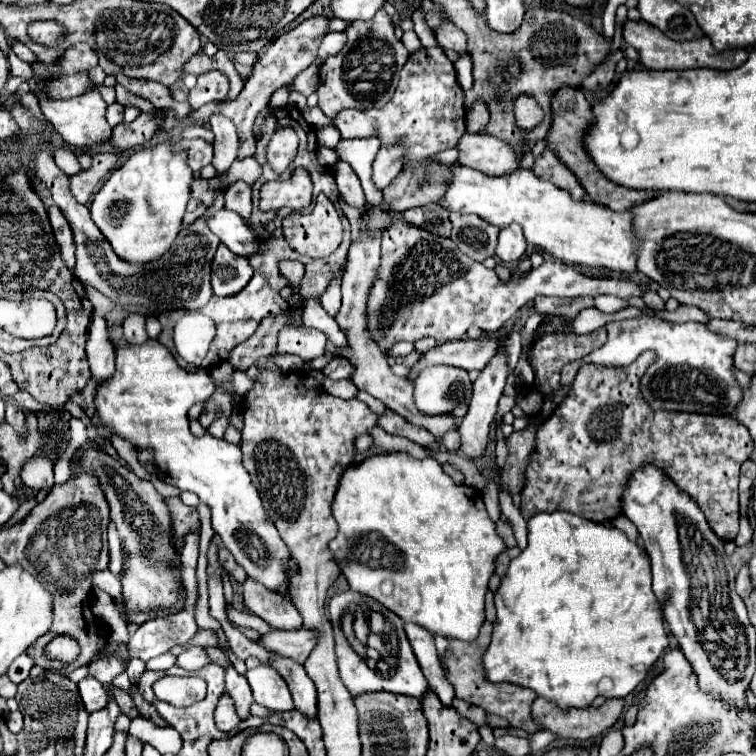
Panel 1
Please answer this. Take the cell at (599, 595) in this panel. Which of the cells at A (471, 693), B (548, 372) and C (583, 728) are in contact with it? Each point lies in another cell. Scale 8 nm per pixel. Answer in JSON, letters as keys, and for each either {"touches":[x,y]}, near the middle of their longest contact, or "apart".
{"A":{"touches":[501,682]},"B":"apart","C":{"touches":[561,706]}}

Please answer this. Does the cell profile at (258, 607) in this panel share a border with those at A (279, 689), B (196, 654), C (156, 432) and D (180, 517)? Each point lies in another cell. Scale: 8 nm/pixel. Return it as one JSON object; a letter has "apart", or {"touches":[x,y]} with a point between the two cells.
{"A":"apart","B":"apart","C":{"touches":[264,586]},"D":"apart"}

